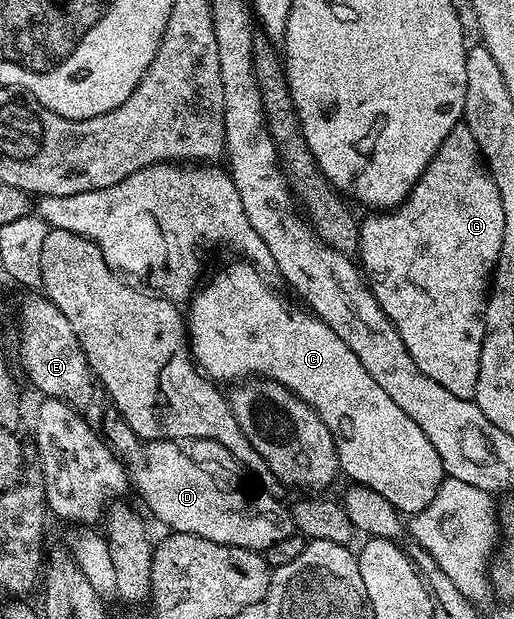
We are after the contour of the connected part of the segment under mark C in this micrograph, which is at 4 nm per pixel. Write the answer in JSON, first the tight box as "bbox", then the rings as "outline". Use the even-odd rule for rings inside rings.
{"bbox":[187,258,445,516],"outline":[[[237,258],[234,264],[219,269],[210,278],[209,284],[202,283],[194,291],[187,304],[187,335],[194,364],[214,382],[240,382],[256,374],[290,388],[299,399],[316,410],[319,418],[323,418],[335,442],[340,471],[347,474],[352,483],[375,490],[402,515],[414,516],[426,509],[445,479],[439,454],[426,434],[380,389],[359,358],[335,334],[335,330],[331,330],[331,326],[314,316],[312,311],[288,304],[261,276],[264,275],[252,264]],[[248,276],[257,288],[244,288],[240,284],[240,280]]]}

